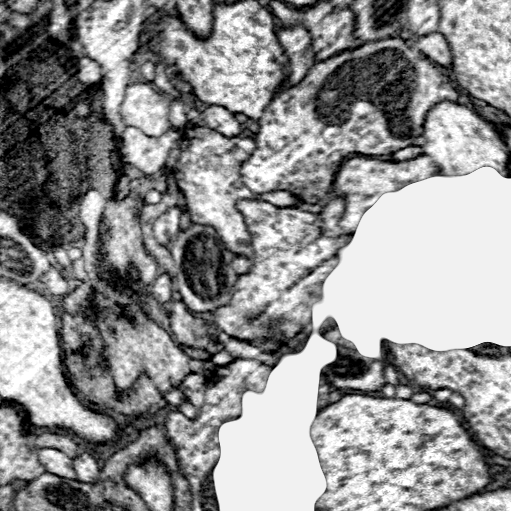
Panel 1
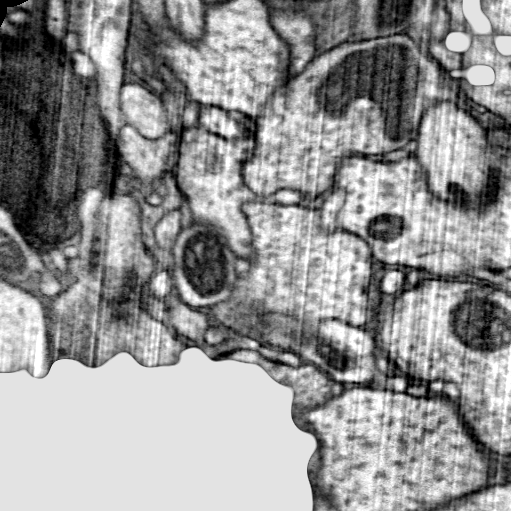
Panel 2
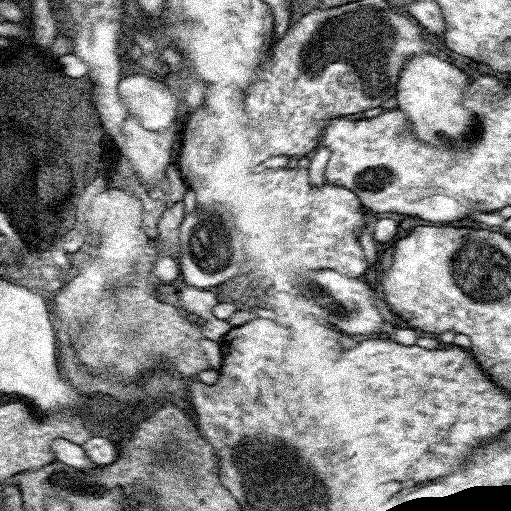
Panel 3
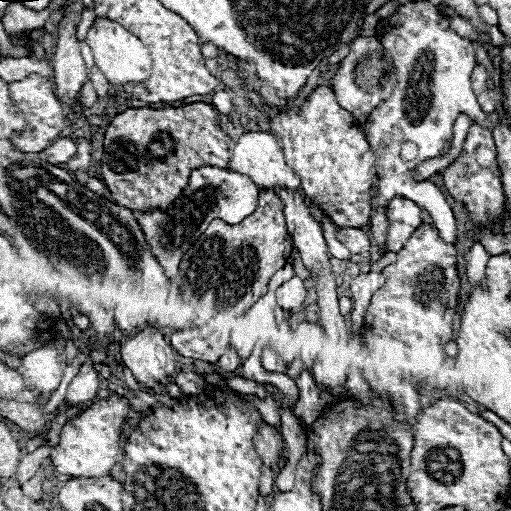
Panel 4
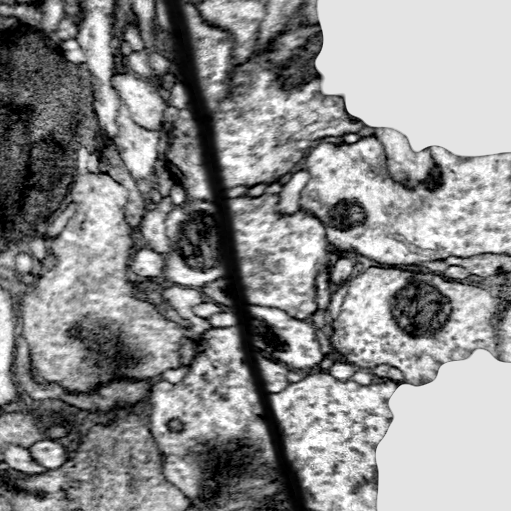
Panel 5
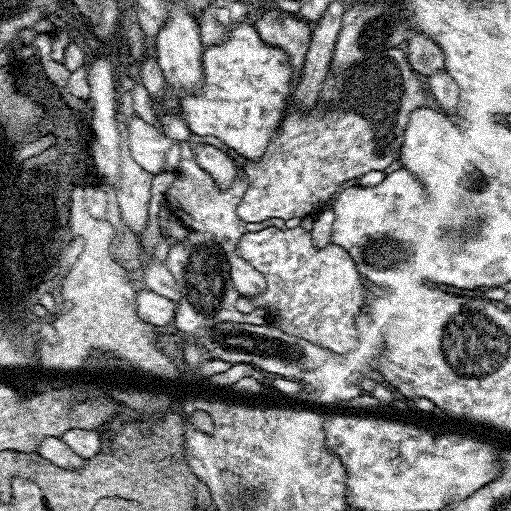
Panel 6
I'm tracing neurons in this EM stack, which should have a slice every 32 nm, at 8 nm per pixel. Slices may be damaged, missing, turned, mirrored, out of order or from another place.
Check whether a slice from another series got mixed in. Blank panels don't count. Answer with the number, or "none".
4

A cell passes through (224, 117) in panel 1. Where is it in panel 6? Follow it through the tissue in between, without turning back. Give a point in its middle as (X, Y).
(217, 165)

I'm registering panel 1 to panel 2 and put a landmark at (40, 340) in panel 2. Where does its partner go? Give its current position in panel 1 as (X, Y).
(50, 338)

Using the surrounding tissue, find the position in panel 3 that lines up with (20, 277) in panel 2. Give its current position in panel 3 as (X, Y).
(20, 275)

